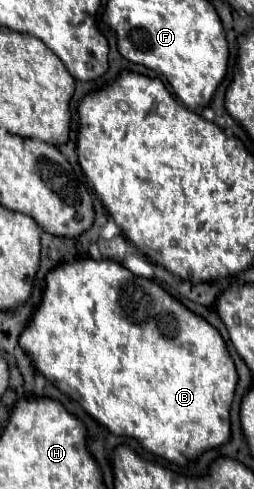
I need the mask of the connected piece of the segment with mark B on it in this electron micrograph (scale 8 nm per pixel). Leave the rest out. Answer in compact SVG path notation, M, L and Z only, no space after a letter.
M77 259L71 263L61 263L47 275L47 287L43 291L41 303L35 307L31 321L23 329L19 337L21 349L31 357L35 369L53 385L61 389L67 397L77 401L93 419L97 419L103 427L107 427L115 435L133 437L141 443L141 447L157 457L163 457L167 461L173 461L177 465L187 465L195 457L199 457L203 451L219 447L229 441L231 437L231 425L229 425L229 407L233 401L235 385L237 385L237 371L235 365L227 353L225 341L219 335L215 327L211 327L203 317L191 313L183 303L179 303L175 297L171 297L167 291L163 291L155 281L137 277L125 267L121 267L117 261L111 259Z

